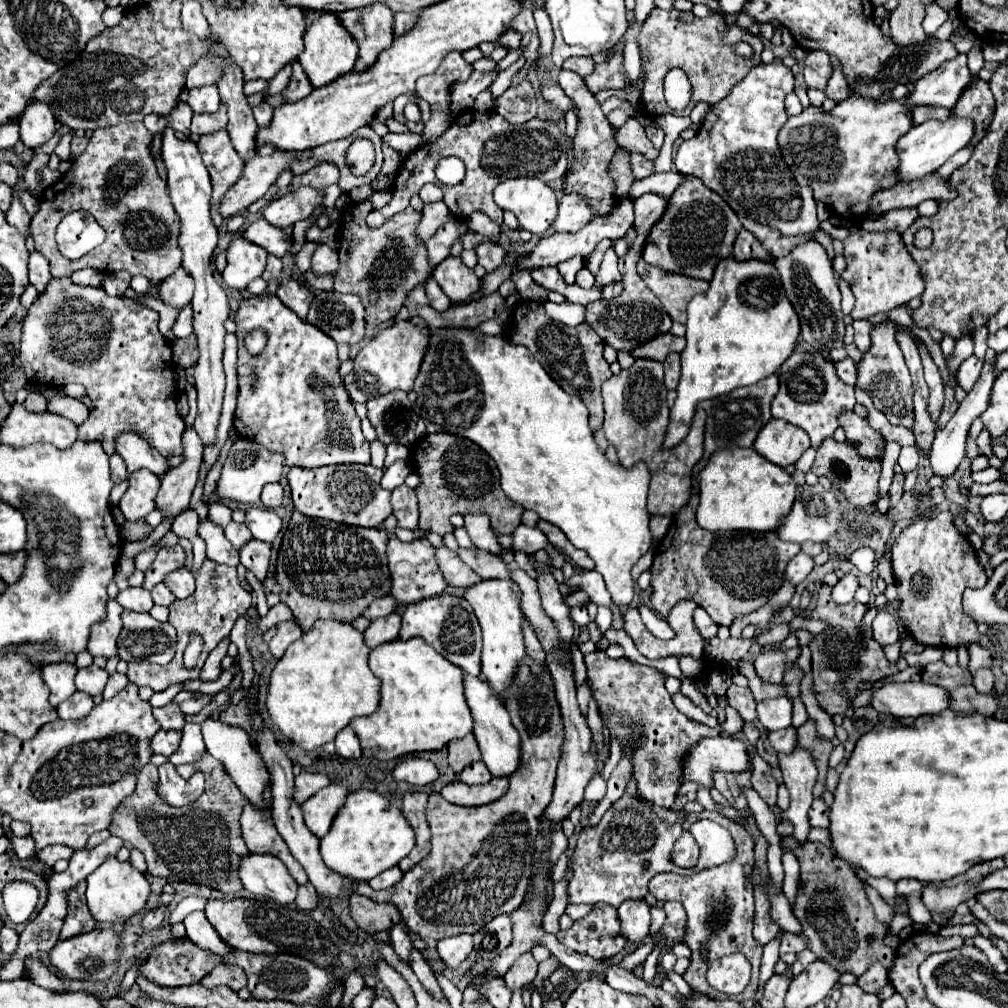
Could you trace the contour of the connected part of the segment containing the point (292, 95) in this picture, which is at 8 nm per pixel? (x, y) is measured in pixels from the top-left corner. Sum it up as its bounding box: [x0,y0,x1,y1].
[282,60,314,102]

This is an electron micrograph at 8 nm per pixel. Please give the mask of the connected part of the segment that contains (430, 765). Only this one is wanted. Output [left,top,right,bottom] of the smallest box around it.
[394,756,440,788]

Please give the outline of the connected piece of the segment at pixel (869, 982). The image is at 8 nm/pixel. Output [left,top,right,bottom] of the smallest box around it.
[858,964,888,994]

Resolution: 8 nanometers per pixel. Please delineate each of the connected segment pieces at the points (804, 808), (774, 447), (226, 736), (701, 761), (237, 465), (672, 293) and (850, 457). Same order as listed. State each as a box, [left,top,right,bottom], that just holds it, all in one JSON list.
[[771,744,816,844],[754,418,810,468],[200,718,270,814],[684,736,750,786],[216,440,284,504],[638,256,710,324],[812,438,880,506]]

